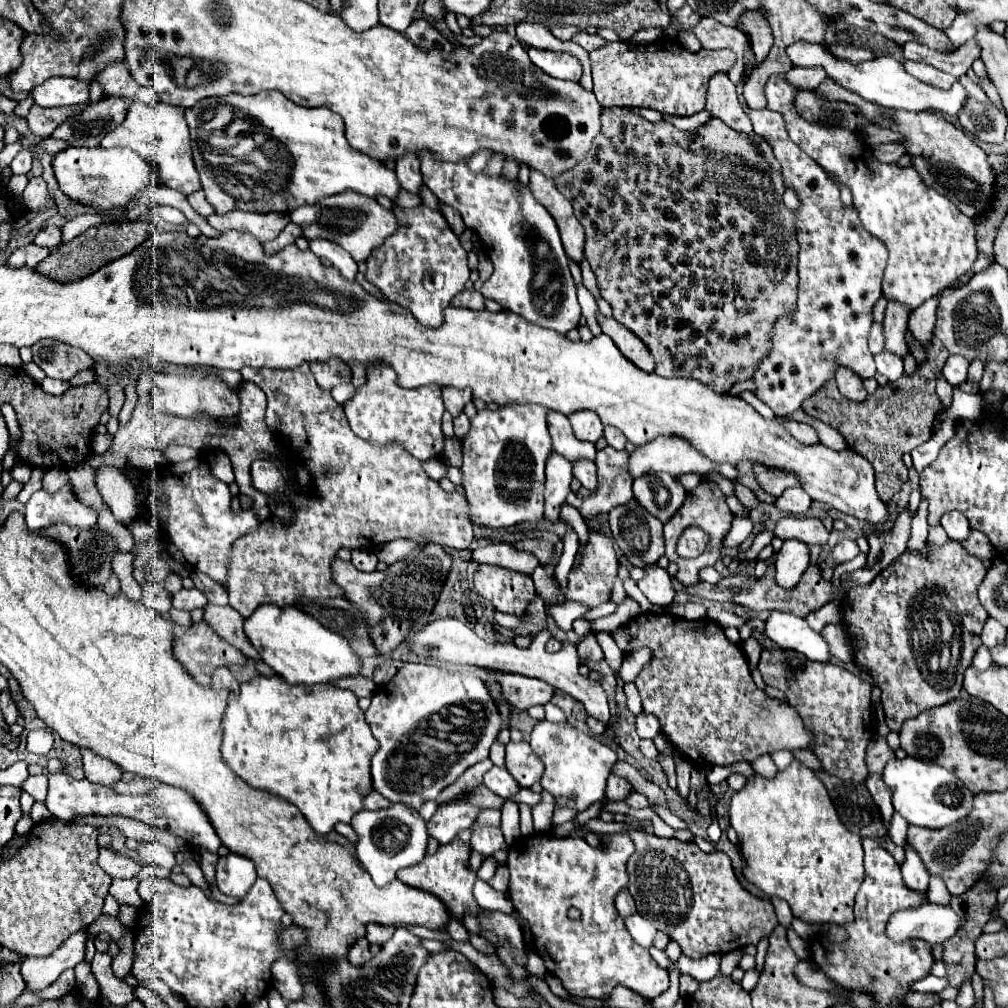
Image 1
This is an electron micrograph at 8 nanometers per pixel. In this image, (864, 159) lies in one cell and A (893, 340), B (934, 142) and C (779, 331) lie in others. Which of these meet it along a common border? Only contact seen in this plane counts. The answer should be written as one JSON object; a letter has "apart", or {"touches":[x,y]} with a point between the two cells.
{"A":{"touches":[901,304]},"B":{"touches":[939,193]},"C":{"touches":[803,150]}}

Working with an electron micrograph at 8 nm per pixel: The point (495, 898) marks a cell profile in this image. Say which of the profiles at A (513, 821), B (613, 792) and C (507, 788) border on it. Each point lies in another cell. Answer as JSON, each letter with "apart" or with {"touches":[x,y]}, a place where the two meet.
{"A":"apart","B":"apart","C":"apart"}

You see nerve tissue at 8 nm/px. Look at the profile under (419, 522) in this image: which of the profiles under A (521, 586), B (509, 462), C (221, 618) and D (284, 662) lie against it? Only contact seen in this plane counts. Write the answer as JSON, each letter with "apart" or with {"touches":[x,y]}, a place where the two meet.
{"A":"apart","B":{"touches":[468,510]},"C":{"touches":[237,610]},"D":{"touches":[273,604]}}

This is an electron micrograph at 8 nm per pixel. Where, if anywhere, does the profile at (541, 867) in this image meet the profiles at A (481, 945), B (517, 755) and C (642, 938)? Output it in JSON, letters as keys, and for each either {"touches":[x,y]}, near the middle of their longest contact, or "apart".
{"A":"apart","B":"apart","C":{"touches":[633,938]}}

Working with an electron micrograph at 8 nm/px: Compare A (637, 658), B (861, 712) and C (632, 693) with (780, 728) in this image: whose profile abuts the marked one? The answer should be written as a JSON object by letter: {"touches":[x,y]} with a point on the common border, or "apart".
{"A":{"touches":[647,663]},"B":{"touches":[802,721]},"C":{"touches":[640,695]}}

